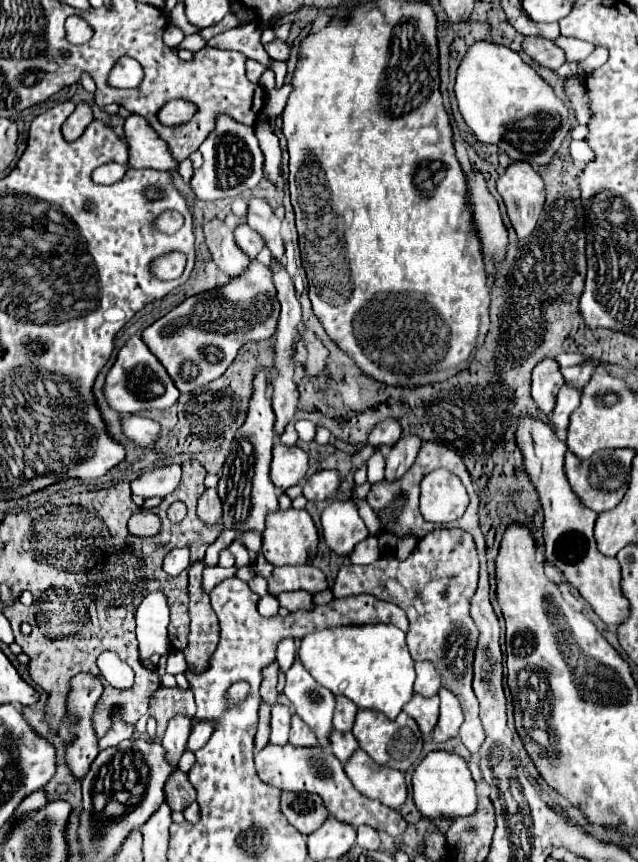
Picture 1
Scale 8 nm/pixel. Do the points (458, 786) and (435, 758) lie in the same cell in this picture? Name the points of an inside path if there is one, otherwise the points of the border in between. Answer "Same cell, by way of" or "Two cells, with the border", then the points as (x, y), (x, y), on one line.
Same cell, by way of (450, 771)

